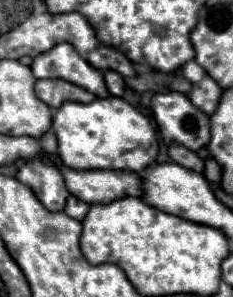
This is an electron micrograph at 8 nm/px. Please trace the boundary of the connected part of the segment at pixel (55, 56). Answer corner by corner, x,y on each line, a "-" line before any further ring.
58,43
50,51
38,55
30,65
36,79
64,79
86,91
94,93
96,97
108,97
108,89
104,83
102,71
90,67
70,43

